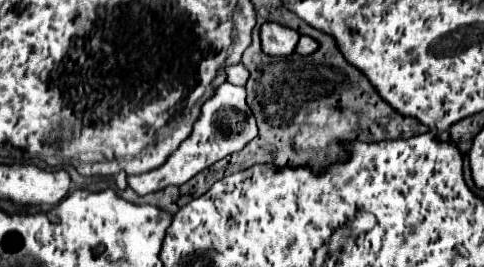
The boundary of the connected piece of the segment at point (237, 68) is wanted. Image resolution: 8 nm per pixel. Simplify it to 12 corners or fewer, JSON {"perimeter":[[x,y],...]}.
{"perimeter":[[243,64],[227,66],[227,82],[245,86],[249,72]]}

